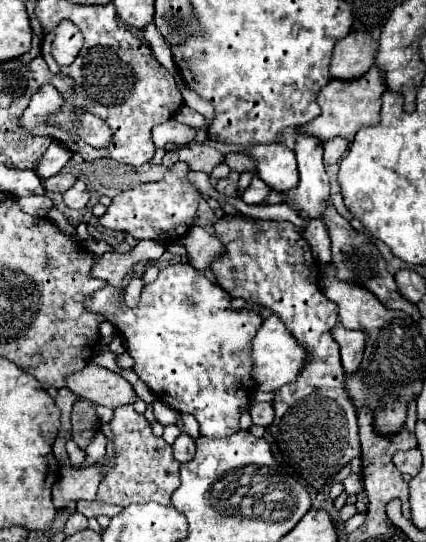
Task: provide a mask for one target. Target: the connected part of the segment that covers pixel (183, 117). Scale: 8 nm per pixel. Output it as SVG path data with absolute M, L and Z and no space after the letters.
M186 105L178 111L178 115L176 115L174 119L176 119L176 121L180 121L180 123L184 123L184 125L192 125L192 127L194 127L194 129L198 129L198 131L206 129L206 125L204 125L204 117L202 117L200 113L196 113L194 109L186 107Z

